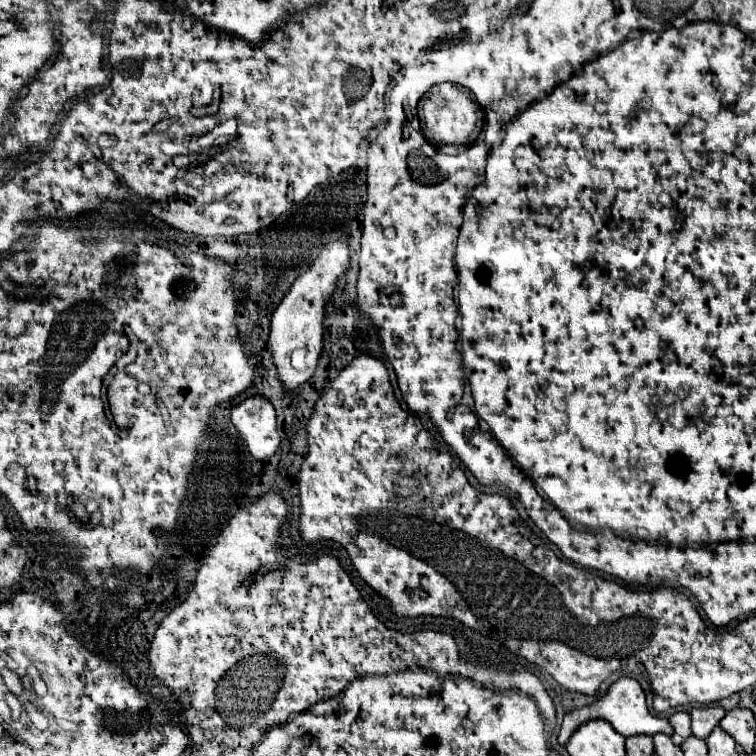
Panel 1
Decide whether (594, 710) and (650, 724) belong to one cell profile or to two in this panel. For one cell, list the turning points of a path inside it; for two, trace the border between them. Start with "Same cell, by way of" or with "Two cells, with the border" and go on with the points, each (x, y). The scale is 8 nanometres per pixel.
Same cell, by way of (622, 717)

